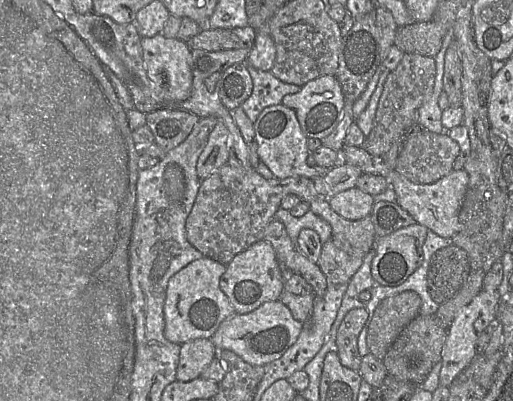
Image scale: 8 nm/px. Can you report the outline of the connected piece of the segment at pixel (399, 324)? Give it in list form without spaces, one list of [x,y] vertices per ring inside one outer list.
[[[404,291],[379,303],[367,332],[370,354],[378,360],[384,359],[400,333],[420,315],[421,302],[416,292]]]

